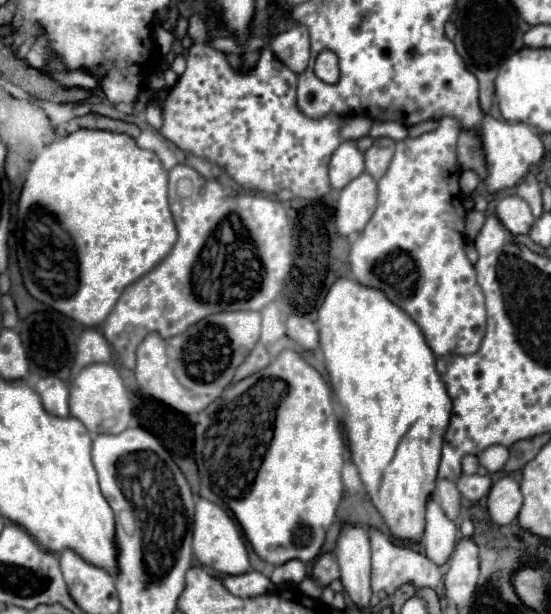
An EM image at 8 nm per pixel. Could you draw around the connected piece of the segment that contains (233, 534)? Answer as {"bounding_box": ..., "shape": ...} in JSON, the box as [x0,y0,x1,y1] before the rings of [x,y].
{"bounding_box":[193,498,249,576],"shape":[[[199,498],[197,508],[195,508],[193,554],[203,566],[213,568],[215,572],[225,574],[225,576],[237,576],[249,570],[249,556],[247,556],[247,548],[245,548],[239,526],[229,518],[229,514],[223,508],[219,508],[217,504],[205,498]]]}

